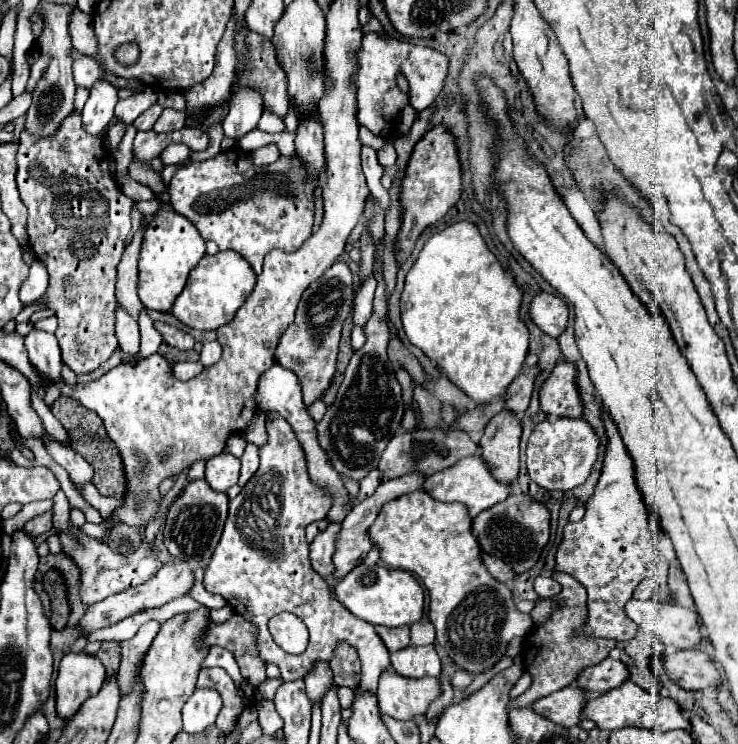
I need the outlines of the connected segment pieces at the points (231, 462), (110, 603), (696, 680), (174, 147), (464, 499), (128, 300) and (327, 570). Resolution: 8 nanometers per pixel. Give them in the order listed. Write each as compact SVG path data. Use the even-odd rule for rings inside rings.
M229 452L209 458L205 468L205 480L213 490L227 492L239 480L239 460Z
M169 562L165 564L157 574L155 578L151 578L149 582L141 584L141 586L135 586L135 588L129 588L125 592L119 592L119 594L113 594L93 606L89 606L87 614L83 616L81 620L81 626L85 632L91 632L91 630L97 630L97 628L103 628L107 624L115 624L139 610L149 610L149 608L157 608L157 606L163 606L167 604L169 600L173 598L179 598L183 594L187 594L193 586L193 570L187 562Z
M697 648L667 654L661 658L661 664L667 676L673 682L679 682L679 686L685 690L715 688L721 682L721 676L713 660Z
M171 144L161 152L161 164L163 166L179 166L183 160L189 158L189 148L185 144Z
M477 454L463 458L461 462L457 462L457 466L451 466L449 470L443 470L441 474L433 474L433 478L425 480L423 490L439 502L461 502L461 504L465 504L469 508L469 518L475 518L479 512L491 508L493 504L505 500L511 494L511 486L497 482L489 474L481 456L477 456Z
M143 218L141 220L141 228L139 232L135 234L133 242L127 244L127 250L117 266L117 284L115 284L115 296L117 296L117 302L119 306L129 314L133 316L135 320L139 320L141 316L141 310L143 304L141 300L137 298L137 258L139 258L139 248L141 248L141 236L143 236L143 230L145 230L145 224L147 224L149 218Z
M339 524L337 526L327 526L311 544L309 550L309 558L311 558L311 568L327 582L331 596L335 598L335 586L339 582L339 578L335 576L335 566L333 566L333 552L335 552L335 538L339 532Z

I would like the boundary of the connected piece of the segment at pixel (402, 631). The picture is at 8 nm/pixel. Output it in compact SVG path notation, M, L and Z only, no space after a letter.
M375 626L375 632L385 642L385 646L387 646L389 652L397 652L397 650L409 646L409 628L407 626L401 626L401 628Z

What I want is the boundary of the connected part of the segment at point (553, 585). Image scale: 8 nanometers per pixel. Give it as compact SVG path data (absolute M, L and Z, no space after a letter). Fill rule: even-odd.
M539 576L535 578L535 592L541 596L541 598L553 598L555 594L561 592L561 586L553 580L553 578L547 578L547 576Z

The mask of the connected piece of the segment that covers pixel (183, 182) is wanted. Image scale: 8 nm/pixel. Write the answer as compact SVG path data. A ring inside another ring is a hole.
M231 148L227 152L219 152L215 158L205 162L185 162L177 168L171 178L171 206L175 212L189 218L203 240L213 240L219 250L235 250L239 252L255 270L255 274L263 272L263 258L267 252L279 248L283 252L295 252L313 232L313 210L315 210L315 188L317 178L309 178L305 162L299 156L279 156L277 162L269 166L255 166L253 158L245 150Z

